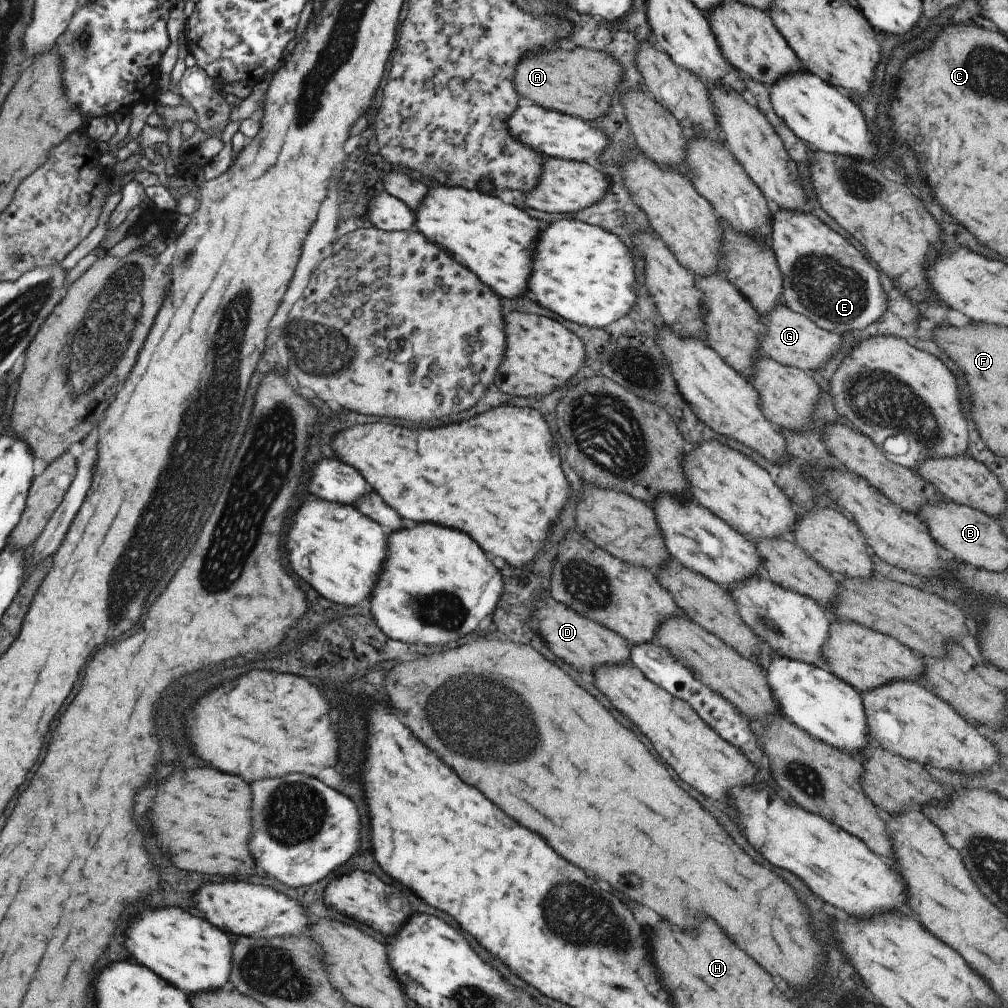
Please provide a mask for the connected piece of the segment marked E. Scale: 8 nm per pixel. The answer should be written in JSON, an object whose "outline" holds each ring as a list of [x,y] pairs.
{"outline":[[[772,207],[771,214],[768,243],[782,276],[783,304],[793,312],[808,318],[815,326],[838,335],[865,328],[883,314],[886,307],[886,292],[882,289],[878,272],[845,238],[806,210],[792,211]]]}

